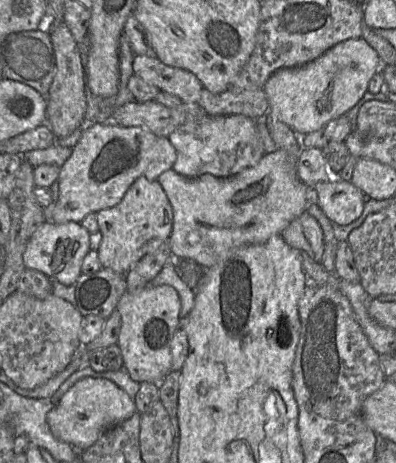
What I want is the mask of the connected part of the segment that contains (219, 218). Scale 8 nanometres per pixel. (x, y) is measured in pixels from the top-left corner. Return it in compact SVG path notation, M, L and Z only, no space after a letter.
M282 149L264 154L256 165L228 177L216 177L211 174L186 177L171 168L161 173L157 181L162 186L173 210L173 229L168 239L172 256L176 259L193 260L204 269L217 263L235 247L261 244L271 236L281 234L308 208L309 187L298 178L297 165L293 165Z

